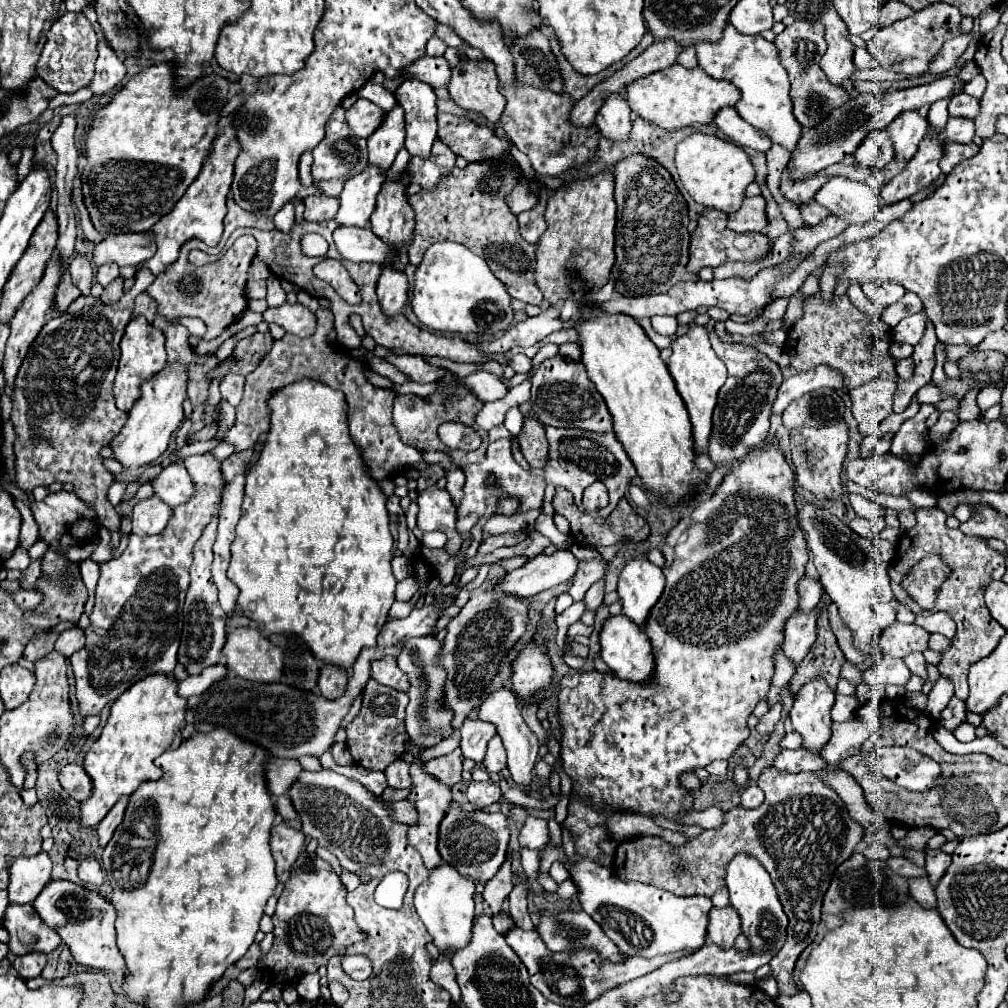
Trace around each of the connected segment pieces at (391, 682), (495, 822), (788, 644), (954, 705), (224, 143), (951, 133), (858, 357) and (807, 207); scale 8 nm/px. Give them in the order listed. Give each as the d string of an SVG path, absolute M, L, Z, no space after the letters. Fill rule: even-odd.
M381 658L371 664L371 678L375 678L379 684L391 686L395 690L409 690L409 676L399 670L395 658Z
M451 802L439 826L439 854L443 862L447 862L459 874L471 880L487 882L489 878L495 876L495 872L505 860L507 842L509 842L509 818L501 812L483 812L483 810L465 812L457 802Z
M817 608L809 614L795 612L793 618L789 618L787 628L785 628L785 644L783 644L783 654L793 662L801 662L809 648L815 642L815 620L817 620Z
M955 696L941 713L940 723L945 729L953 732L961 722L965 722L965 704Z
M229 114L219 120L215 146L213 146L211 154L207 156L201 174L195 178L195 182L183 194L181 202L177 202L177 206L169 214L165 214L165 218L161 218L161 222L157 222L157 226L153 226L151 232L155 234L157 254L151 260L143 262L143 266L149 268L153 274L163 272L167 264L175 262L179 256L181 244L187 242L189 238L201 238L207 246L217 246L217 242L223 234L223 218L227 214L225 200L227 200L227 194L229 194L231 182L233 182L233 166L235 166L237 154L241 152L241 144L237 142L237 134L233 130L233 116L235 114Z
M949 118L945 126L945 136L951 142L969 144L973 142L973 136L975 136L975 124L969 118Z
M819 292L803 304L803 312L803 318L791 326L785 344L785 352L789 354L795 370L813 370L813 366L825 364L843 376L845 394L873 378L897 380L897 360L889 354L893 344L893 338L889 336L891 328L883 320L869 322L849 296L835 296L831 304L825 304Z
M813 200L807 202L807 204L801 204L799 212L801 212L801 216L803 216L803 220L807 224L817 224L817 222L821 222L829 214L829 210L825 206L821 206L819 202L813 202Z

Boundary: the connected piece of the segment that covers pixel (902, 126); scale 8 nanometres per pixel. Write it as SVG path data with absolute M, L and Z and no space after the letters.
M905 112L897 116L887 128L887 134L895 148L895 160L907 162L917 152L917 146L927 130L927 120L921 118L917 112Z

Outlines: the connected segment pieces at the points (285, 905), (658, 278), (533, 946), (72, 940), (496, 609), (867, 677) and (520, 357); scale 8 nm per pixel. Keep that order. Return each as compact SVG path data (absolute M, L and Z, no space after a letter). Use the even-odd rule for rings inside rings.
M301 852L291 868L291 878L279 896L277 910L273 914L275 942L263 958L263 968L271 976L285 976L295 984L301 976L317 972L329 962L331 956L343 952L347 946L365 940L365 934L355 918L353 908L345 902L347 888L341 878L333 872L329 862L317 854ZM275 952L283 952L275 956Z
M631 154L629 158L623 158L617 162L615 166L615 202L617 202L617 228L615 228L615 254L617 254L617 262L613 266L613 272L611 276L615 278L615 288L617 292L621 292L623 296L645 296L645 294L657 294L657 292L665 292L669 290L671 286L675 286L677 282L681 280L697 280L699 276L697 274L689 274L685 270L687 266L687 254L689 254L689 232L687 232L687 222L689 222L689 216L687 216L687 202L683 198L683 194L677 190L675 186L675 180L673 176L657 162L653 162L653 158L645 158L645 154Z
M513 926L505 932L505 942L515 950L515 954L521 958L521 962L529 970L531 984L551 1002L563 1004L563 1006L583 1006L589 1000L595 1000L605 990L619 986L627 980L633 980L637 976L643 976L651 972L653 968L659 968L661 964L675 960L675 954L659 956L659 958L629 958L627 962L615 964L609 960L603 960L595 950L583 948L583 950L571 950L569 954L551 954L551 950L545 946L543 938L537 934L537 930L523 930L519 926ZM553 960L553 964L551 964Z
M51 880L43 892L33 902L37 914L43 918L47 926L51 926L61 940L69 946L73 958L89 966L93 970L115 972L125 970L125 960L121 958L117 944L115 944L115 906L109 898L101 896L97 890L89 890L85 886L73 884L69 880Z
M497 582L489 588L473 590L469 602L459 610L457 616L447 624L447 634L443 640L443 648L439 654L441 666L445 666L447 680L443 686L443 706L453 712L453 728L461 728L467 720L469 712L481 704L485 696L487 684L499 672L499 666L507 658L509 650L519 642L519 638L527 632L529 624L529 606L533 598L513 598L513 594L503 594L497 598L493 590Z
M883 656L879 662L871 664L865 672L863 672L863 682L867 684L899 684L905 686L905 682L909 680L911 672L905 666L905 662L901 658L891 658L891 656Z
M515 354L513 360L509 362L509 366L511 366L515 372L529 372L529 368L531 368L531 358L527 358L525 354Z

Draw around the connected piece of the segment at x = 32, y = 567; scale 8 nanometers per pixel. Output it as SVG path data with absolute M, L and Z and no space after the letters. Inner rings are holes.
M37 560L37 562L31 562L31 564L29 564L29 568L27 568L27 570L23 572L23 576L21 576L21 586L23 586L25 590L33 590L33 586L35 586L35 582L37 582L39 574L41 574L39 560Z

